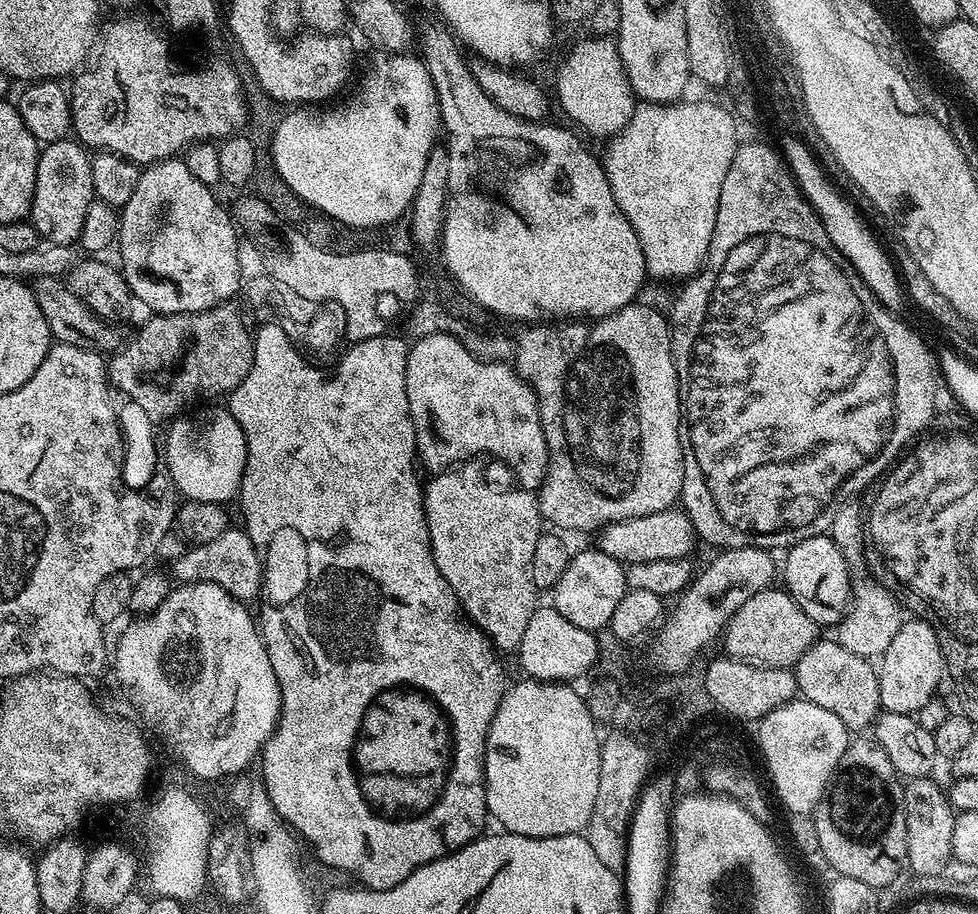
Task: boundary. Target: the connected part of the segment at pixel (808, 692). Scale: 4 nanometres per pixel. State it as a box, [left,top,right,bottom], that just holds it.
[794,639,882,733]

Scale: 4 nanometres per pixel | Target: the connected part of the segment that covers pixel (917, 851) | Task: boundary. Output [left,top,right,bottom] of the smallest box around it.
[902,778,957,876]

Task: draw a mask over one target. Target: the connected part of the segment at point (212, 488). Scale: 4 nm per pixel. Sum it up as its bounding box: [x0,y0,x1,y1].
[162,406,246,504]

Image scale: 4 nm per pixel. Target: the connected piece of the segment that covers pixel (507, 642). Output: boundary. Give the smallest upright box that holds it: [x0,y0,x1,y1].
[423,459,542,653]

